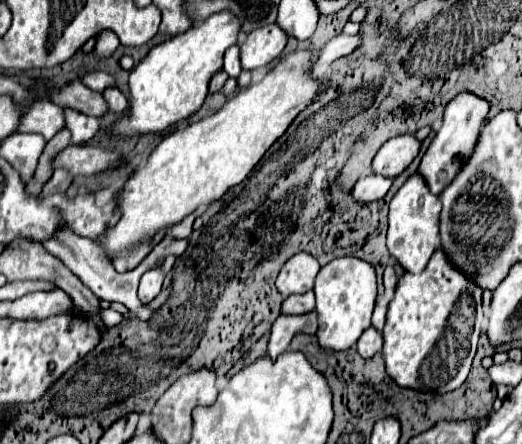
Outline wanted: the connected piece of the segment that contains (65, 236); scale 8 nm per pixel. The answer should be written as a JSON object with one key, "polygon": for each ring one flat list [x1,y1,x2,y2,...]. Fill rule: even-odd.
{"polygon":[[61,224,57,228,57,234,53,238,47,238,47,242,43,242,45,250,49,250,53,256,57,256,75,276,79,276,79,280,101,300,107,300,107,302,121,302,125,304,133,314,137,314,141,320,149,320,151,318,151,310,147,310,139,298,137,298,137,282,139,282,143,273,152,269,159,259,165,259,169,255,176,257,181,256,187,246,189,245,188,239,176,240,169,234,166,234,162,241,158,243,151,253,135,268,135,270,129,270,129,272,123,272,119,274,113,264,105,258,105,252,89,238,81,238,79,234,73,234,73,230,69,230,69,226]]}

